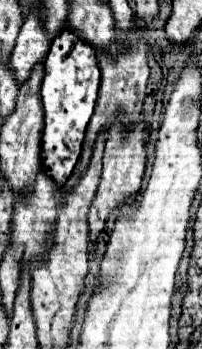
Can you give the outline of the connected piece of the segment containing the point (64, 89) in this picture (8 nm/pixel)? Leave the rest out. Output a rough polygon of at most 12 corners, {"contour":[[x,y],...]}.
{"contour":[[63,30],[41,84],[41,164],[71,176],[91,120],[95,50]]}

